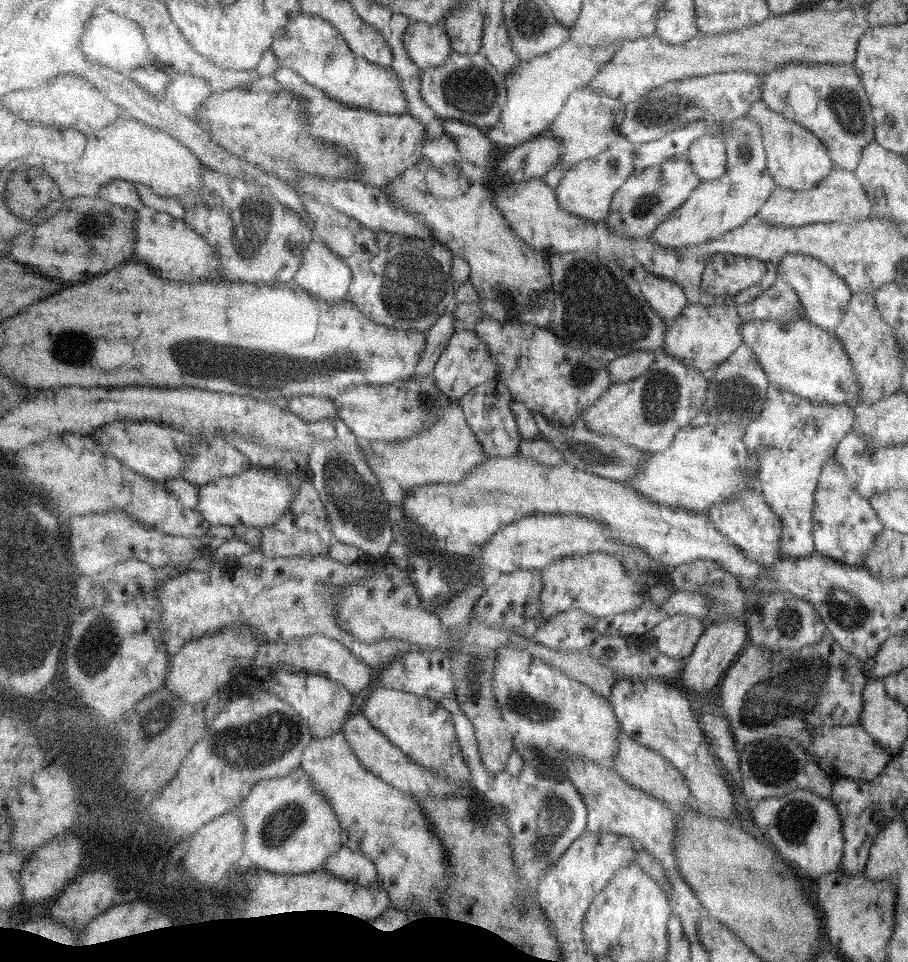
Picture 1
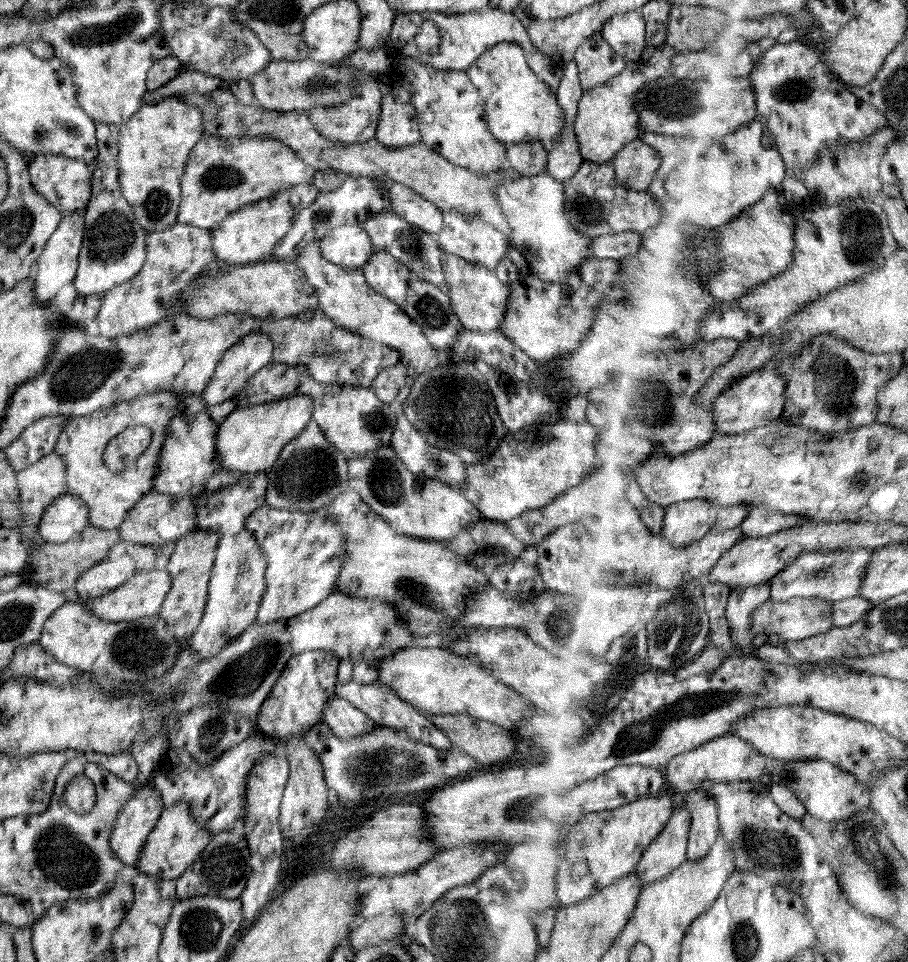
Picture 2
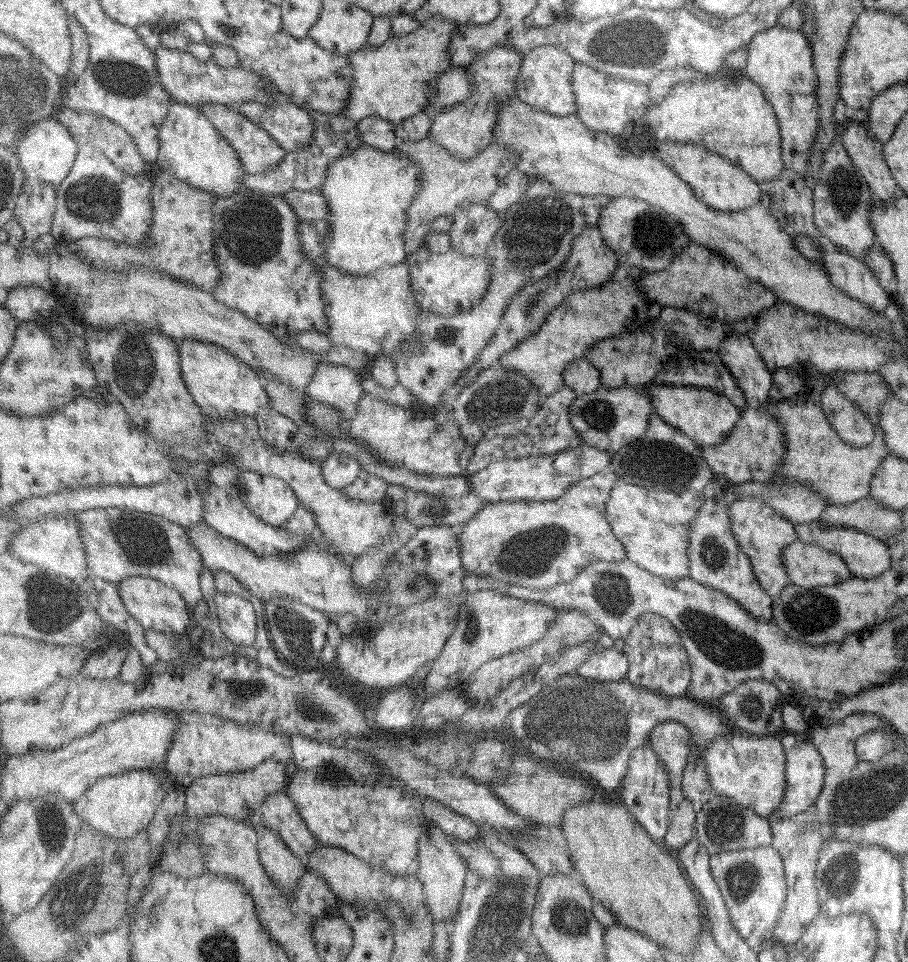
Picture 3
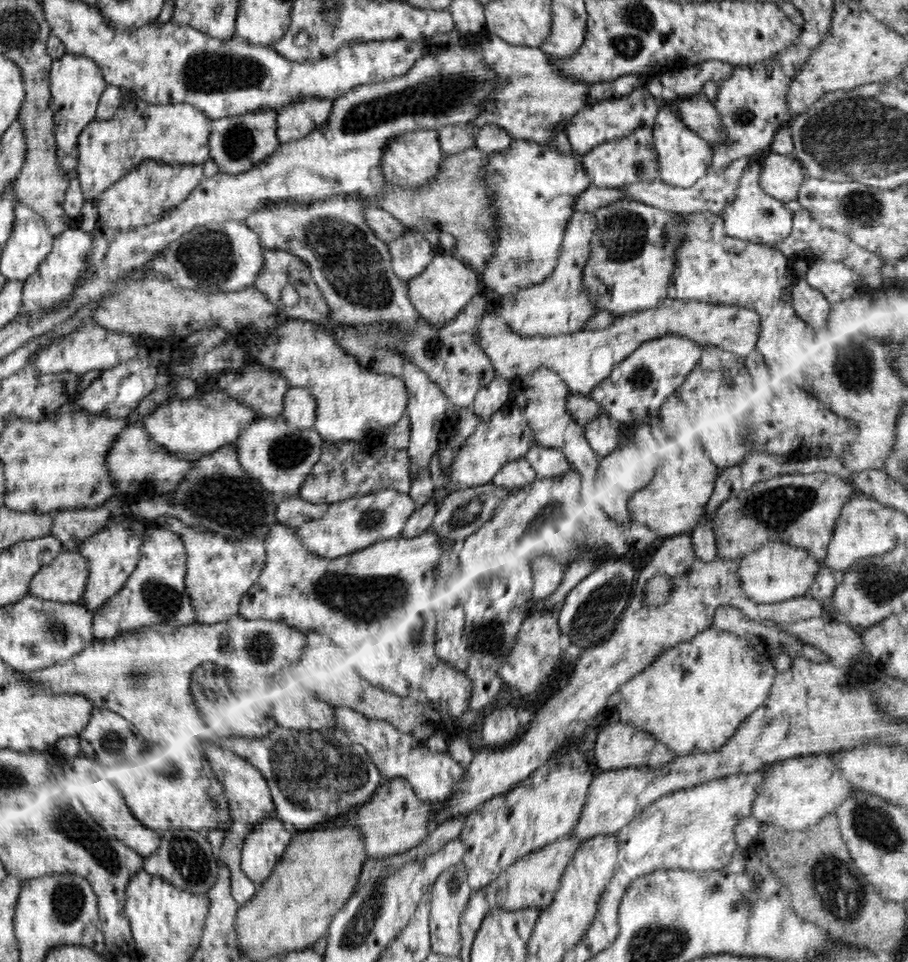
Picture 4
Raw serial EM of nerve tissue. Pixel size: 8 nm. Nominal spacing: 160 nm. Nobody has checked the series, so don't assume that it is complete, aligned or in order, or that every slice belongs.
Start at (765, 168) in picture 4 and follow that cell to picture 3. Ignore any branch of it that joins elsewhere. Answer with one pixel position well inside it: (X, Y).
(47, 150)

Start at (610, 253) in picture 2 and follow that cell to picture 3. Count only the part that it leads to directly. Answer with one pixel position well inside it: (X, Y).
(310, 205)

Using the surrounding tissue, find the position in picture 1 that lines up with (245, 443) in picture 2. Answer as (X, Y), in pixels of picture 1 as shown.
(796, 367)

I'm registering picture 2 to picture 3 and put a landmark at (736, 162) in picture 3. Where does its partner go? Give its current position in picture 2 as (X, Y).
(221, 204)

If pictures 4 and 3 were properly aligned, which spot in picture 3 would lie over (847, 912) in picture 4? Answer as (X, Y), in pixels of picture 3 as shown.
(58, 934)

